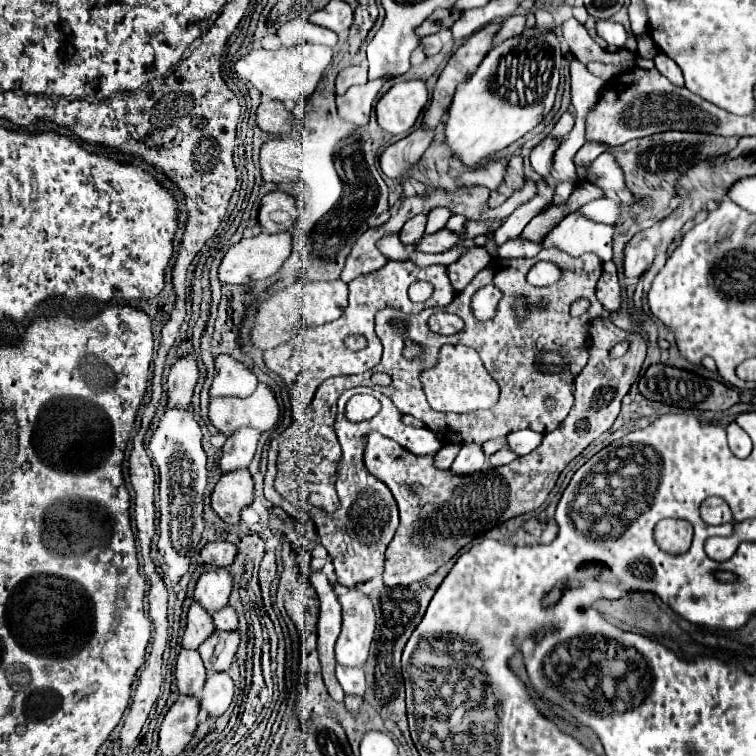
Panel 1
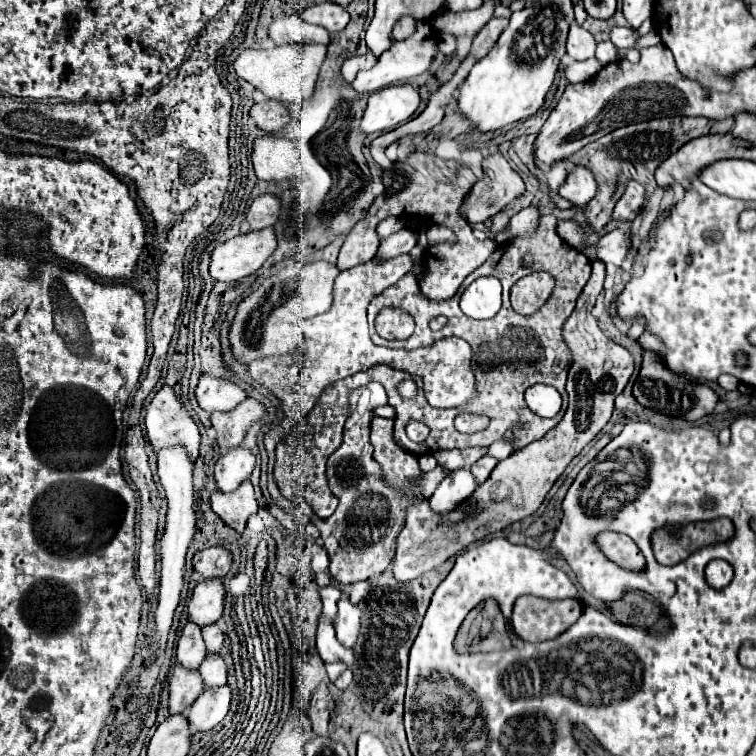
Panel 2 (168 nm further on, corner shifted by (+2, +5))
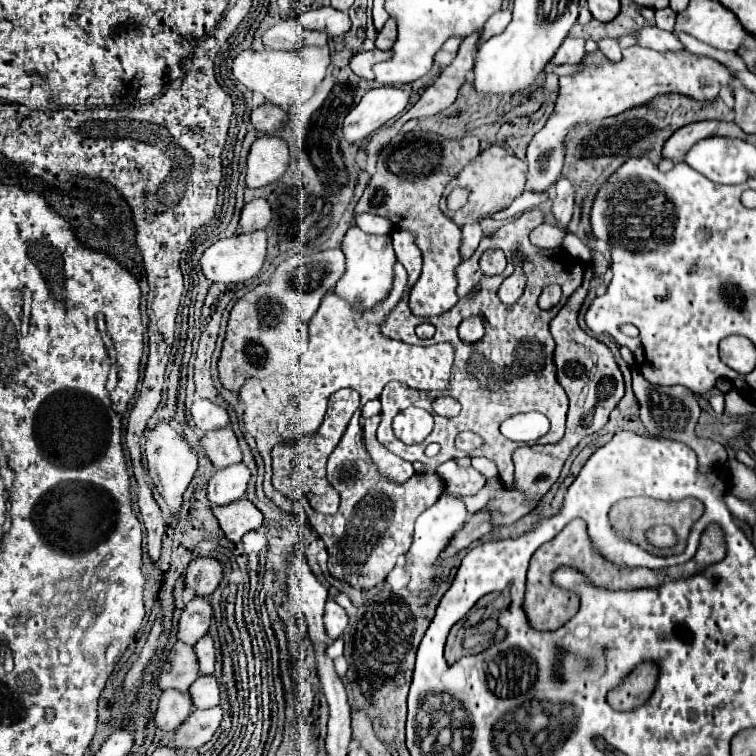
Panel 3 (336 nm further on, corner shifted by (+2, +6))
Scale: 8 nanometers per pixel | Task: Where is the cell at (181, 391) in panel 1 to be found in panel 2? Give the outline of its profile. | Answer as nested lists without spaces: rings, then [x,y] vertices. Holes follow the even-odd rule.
[[[163,385],[153,401],[147,407],[145,413],[145,425],[147,425],[147,437],[153,445],[153,449],[169,447],[171,443],[183,443],[197,459],[199,455],[199,429],[193,417],[183,407],[181,399],[177,397],[175,389],[169,385]]]

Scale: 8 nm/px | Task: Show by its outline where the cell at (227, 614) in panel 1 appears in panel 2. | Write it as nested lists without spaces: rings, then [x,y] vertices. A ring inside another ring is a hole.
[[[211,623],[211,625],[205,625],[201,631],[203,631],[205,645],[207,645],[207,653],[217,653],[223,645],[223,639],[225,639],[223,625],[221,623]]]

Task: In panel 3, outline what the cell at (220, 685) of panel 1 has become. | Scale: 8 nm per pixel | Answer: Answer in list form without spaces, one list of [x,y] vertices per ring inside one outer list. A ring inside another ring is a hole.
[[[215,706],[213,710],[195,710],[175,732],[171,746],[183,752],[189,748],[203,746],[213,738],[215,730],[219,728],[219,722],[221,722],[221,706]]]

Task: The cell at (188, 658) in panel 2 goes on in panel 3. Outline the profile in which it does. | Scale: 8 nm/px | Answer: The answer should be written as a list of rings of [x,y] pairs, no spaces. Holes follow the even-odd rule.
[[[175,642],[169,652],[169,672],[161,672],[157,684],[161,690],[173,688],[179,692],[187,692],[197,676],[197,658],[193,658],[193,646]]]

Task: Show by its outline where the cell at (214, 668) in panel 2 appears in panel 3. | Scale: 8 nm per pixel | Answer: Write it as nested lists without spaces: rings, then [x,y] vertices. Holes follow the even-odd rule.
[[[199,676],[189,688],[189,696],[195,708],[213,708],[219,704],[219,684],[215,676]]]

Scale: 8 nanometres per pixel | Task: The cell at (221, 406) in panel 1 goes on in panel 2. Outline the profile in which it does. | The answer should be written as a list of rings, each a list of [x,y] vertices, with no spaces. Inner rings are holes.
[[[247,397],[243,403],[239,403],[231,411],[211,413],[211,425],[217,431],[217,443],[221,451],[241,445],[247,429],[253,423],[263,421],[265,417],[267,417],[267,407],[255,397]]]

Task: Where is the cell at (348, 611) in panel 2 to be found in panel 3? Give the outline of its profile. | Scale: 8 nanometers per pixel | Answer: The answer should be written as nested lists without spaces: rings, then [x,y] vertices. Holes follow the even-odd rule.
[[[327,600],[325,604],[325,614],[323,614],[323,622],[325,622],[325,632],[331,640],[339,638],[347,626],[347,614],[345,610],[335,602],[335,600]]]

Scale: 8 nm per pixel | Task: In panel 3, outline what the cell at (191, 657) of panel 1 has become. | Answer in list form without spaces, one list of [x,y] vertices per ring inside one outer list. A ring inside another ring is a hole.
[[[165,690],[159,698],[155,712],[151,712],[151,720],[159,730],[173,732],[187,720],[191,712],[193,704],[189,702],[189,694],[177,694],[177,690]]]

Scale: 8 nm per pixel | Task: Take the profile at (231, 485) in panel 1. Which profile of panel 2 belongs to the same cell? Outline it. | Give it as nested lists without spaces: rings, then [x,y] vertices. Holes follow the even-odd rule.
[[[243,481],[235,491],[223,493],[213,491],[211,495],[211,509],[235,531],[243,531],[249,515],[257,511],[257,501],[253,495],[251,481]]]

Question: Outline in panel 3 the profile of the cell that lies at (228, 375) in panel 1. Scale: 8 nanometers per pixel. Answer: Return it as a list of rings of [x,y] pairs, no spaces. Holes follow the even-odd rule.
[[[195,400],[191,406],[191,418],[203,434],[221,430],[229,424],[229,414],[209,400]]]

